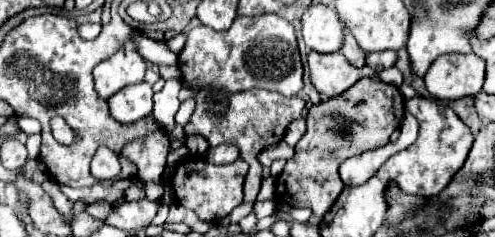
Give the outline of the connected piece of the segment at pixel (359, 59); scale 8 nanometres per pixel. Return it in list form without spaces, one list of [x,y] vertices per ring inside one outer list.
[[[346,30],[346,42],[344,42],[344,48],[342,48],[342,54],[346,56],[346,60],[356,66],[356,68],[362,68],[364,66],[364,50],[360,50],[360,46],[356,44],[356,40],[352,38],[352,34]]]

